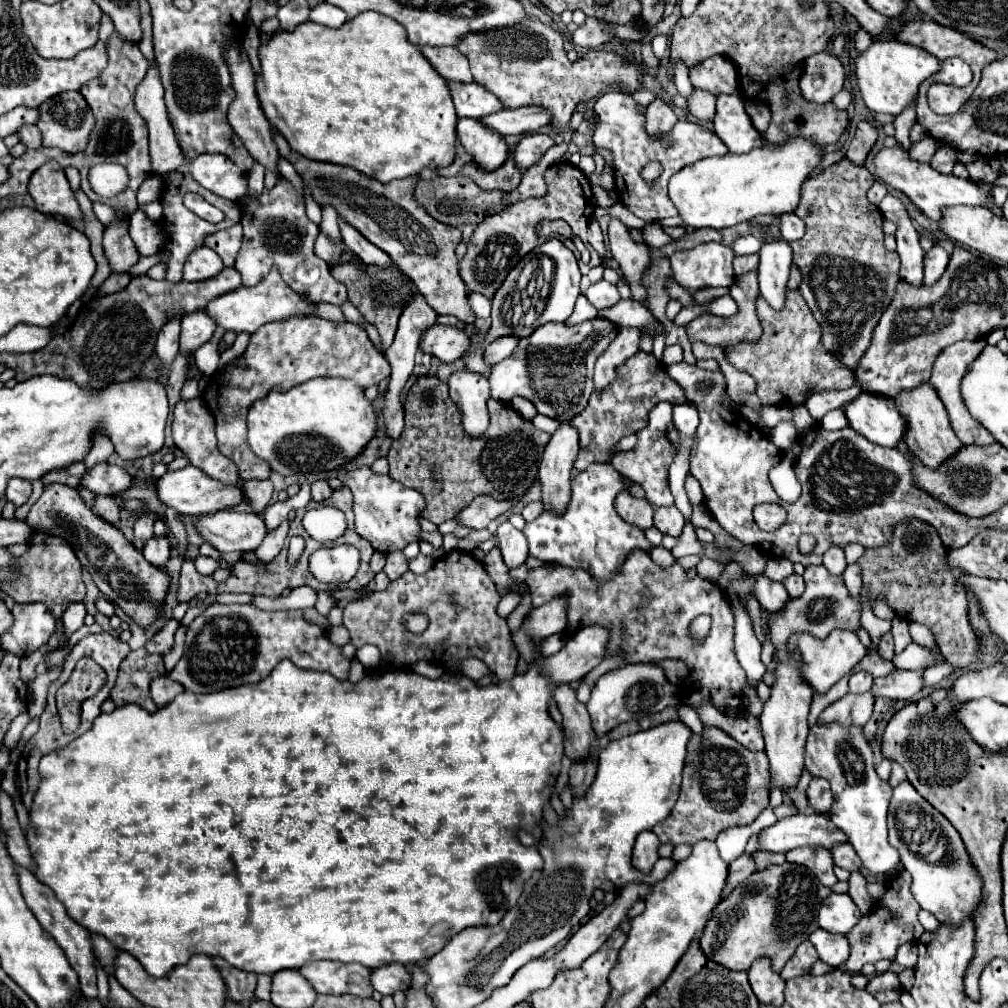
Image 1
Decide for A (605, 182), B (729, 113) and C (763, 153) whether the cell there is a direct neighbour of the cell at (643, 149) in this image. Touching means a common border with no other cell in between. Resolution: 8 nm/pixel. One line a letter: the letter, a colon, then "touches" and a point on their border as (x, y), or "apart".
A: touches (614, 177)
B: touches (721, 140)
C: touches (679, 170)

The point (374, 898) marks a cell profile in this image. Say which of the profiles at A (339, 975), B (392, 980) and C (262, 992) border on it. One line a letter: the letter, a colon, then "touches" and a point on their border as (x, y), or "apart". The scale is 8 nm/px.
A: touches (336, 961)
B: touches (391, 962)
C: touches (264, 973)

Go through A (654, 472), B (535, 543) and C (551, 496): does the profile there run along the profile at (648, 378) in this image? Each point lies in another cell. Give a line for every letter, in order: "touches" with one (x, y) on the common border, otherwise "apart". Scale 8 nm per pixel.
A: touches (650, 410)
B: touches (594, 462)
C: touches (578, 441)

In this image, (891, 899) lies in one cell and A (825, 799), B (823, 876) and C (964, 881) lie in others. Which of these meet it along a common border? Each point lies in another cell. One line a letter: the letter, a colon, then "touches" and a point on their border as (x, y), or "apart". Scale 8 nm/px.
A: apart
B: apart
C: touches (910, 889)

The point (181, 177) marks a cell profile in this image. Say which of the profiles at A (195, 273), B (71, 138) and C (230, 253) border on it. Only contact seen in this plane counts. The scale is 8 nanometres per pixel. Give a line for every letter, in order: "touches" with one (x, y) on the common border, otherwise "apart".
A: touches (187, 259)
B: apart
C: touches (220, 230)

